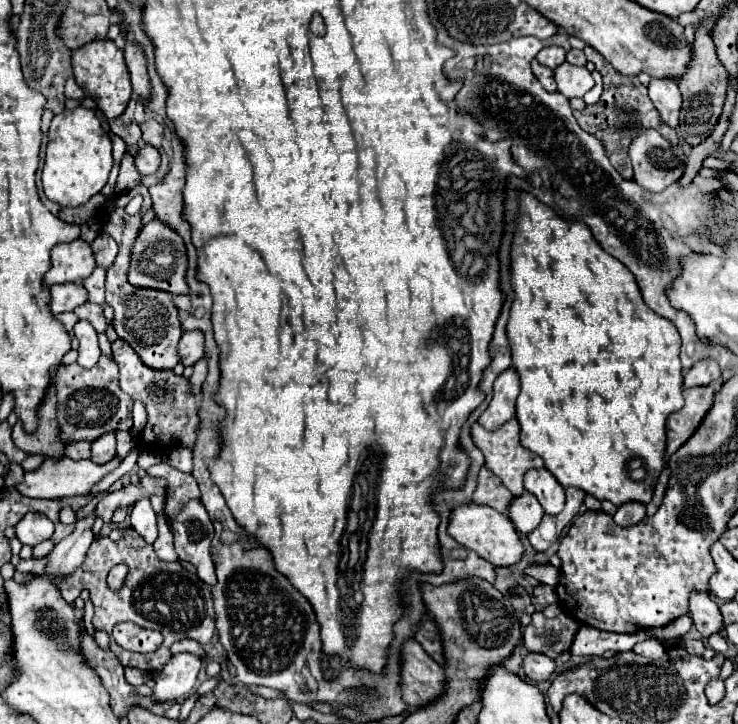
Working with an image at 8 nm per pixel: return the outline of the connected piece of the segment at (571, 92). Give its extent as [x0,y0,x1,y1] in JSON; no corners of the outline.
[554,62,594,98]

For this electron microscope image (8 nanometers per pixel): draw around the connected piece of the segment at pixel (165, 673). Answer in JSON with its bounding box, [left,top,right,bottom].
[154,654,200,704]

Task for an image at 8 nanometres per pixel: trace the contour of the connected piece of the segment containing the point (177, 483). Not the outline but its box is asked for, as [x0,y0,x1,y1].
[146,462,200,518]

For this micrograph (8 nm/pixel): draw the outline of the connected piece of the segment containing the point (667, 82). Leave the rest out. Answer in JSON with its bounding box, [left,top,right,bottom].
[648,78,682,128]

